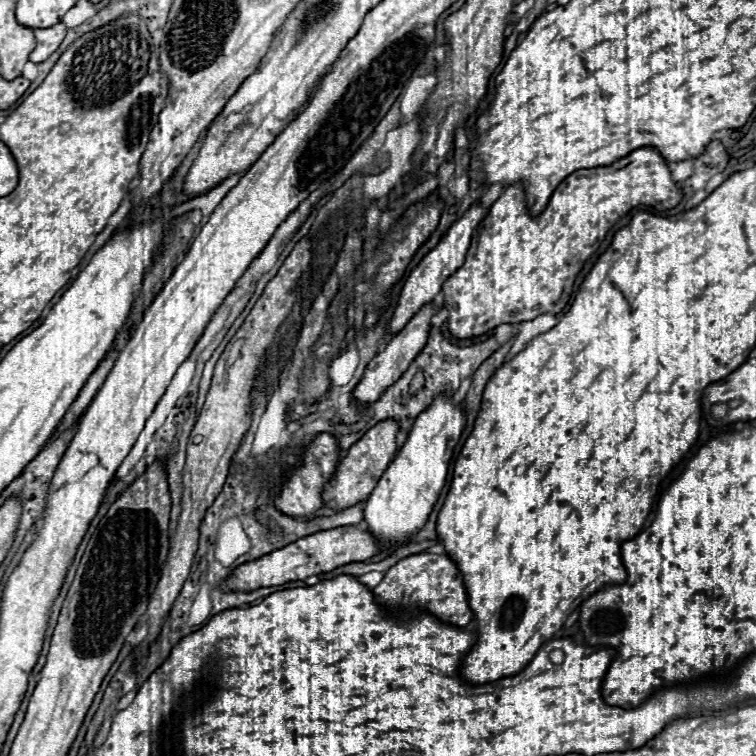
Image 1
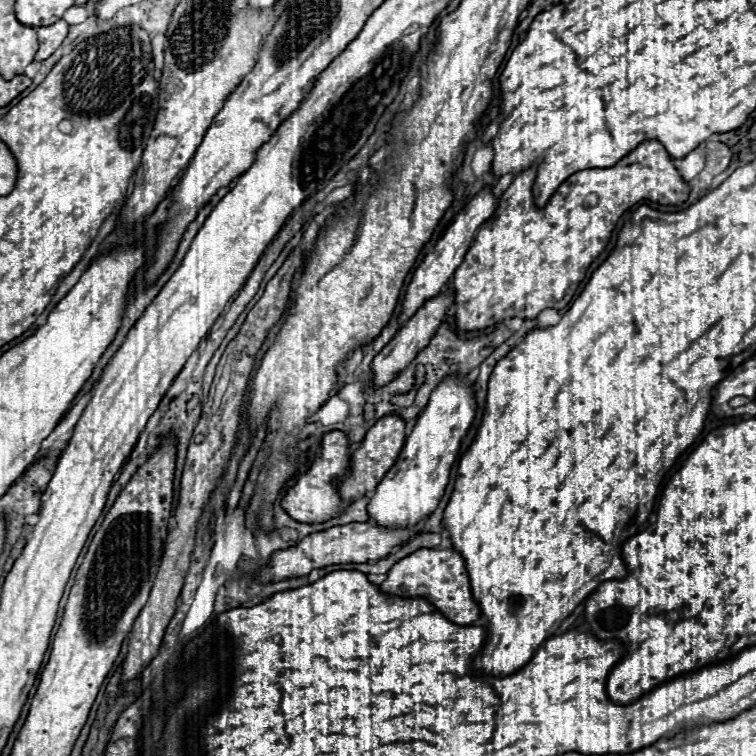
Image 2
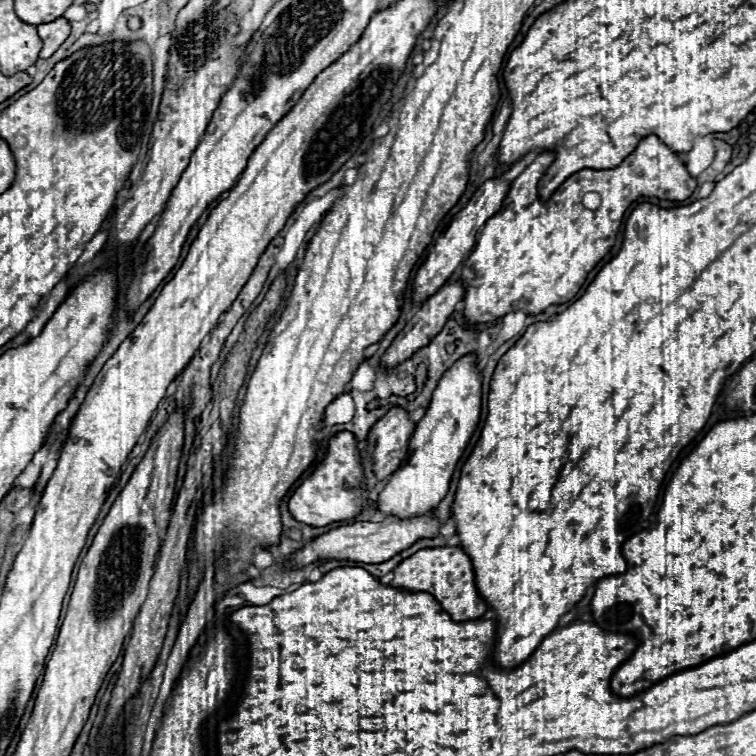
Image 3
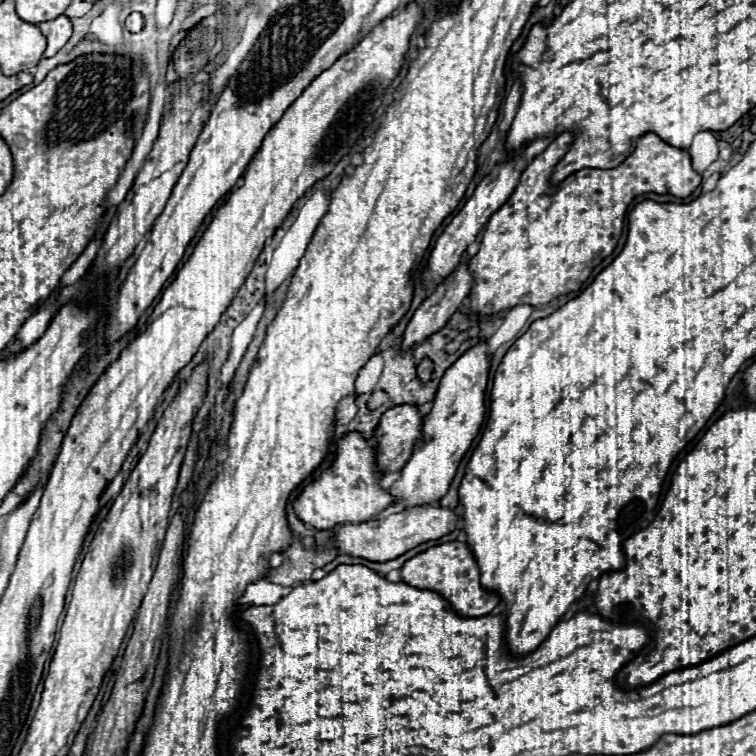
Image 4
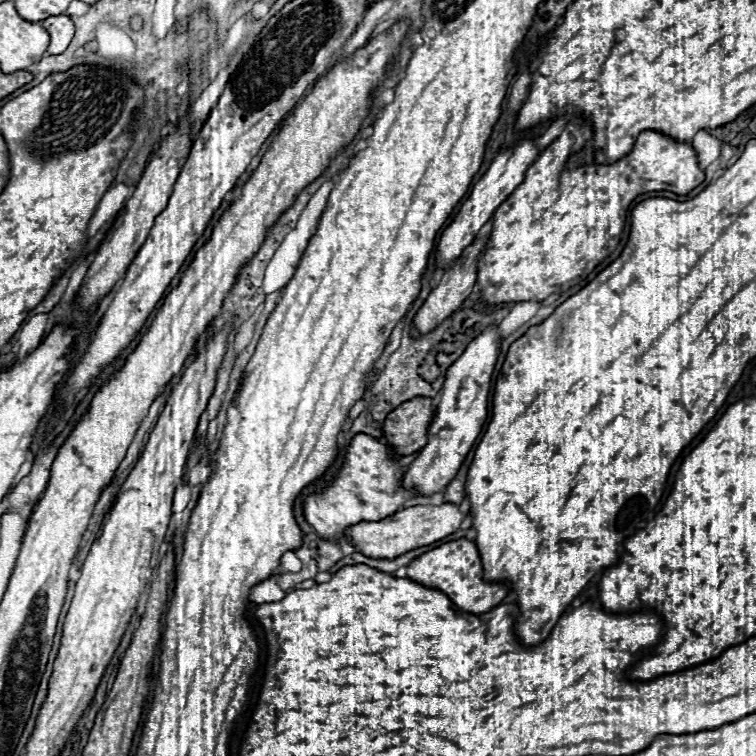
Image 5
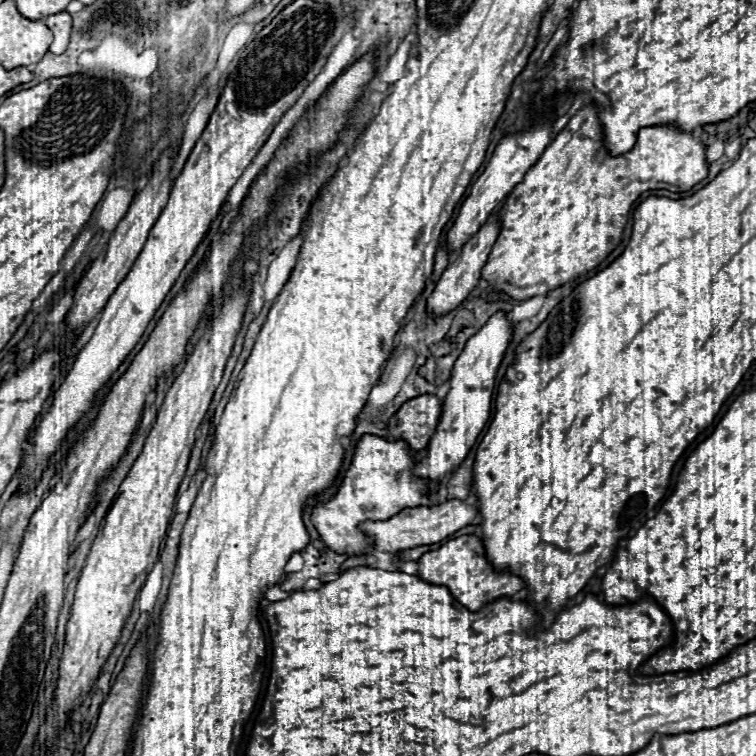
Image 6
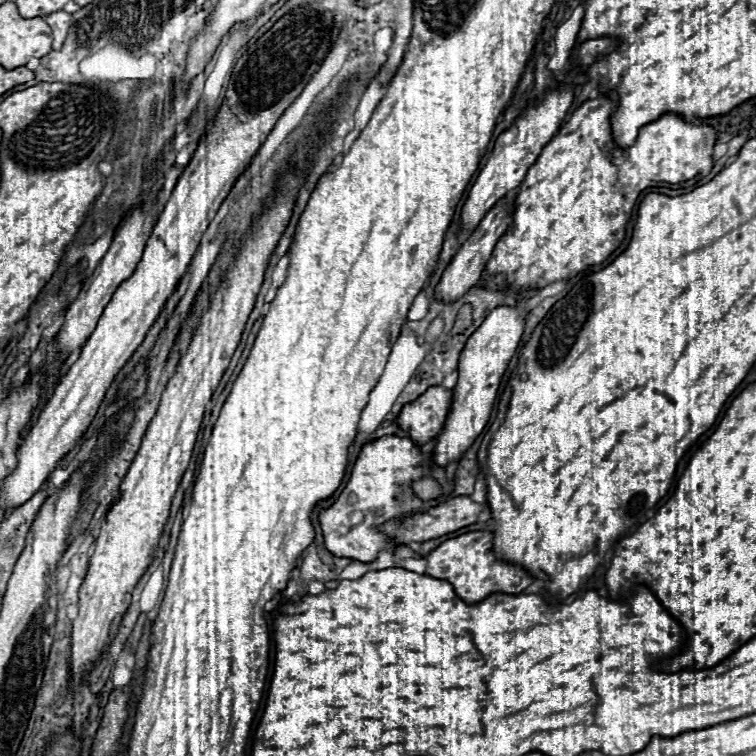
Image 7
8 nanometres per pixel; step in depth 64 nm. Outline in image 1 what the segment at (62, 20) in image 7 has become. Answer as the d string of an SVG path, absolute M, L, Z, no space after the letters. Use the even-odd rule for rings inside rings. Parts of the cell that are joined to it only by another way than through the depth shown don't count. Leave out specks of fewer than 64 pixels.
M62 22L50 26L50 28L36 28L36 48L30 54L30 62L44 62L52 52L58 50L60 42L66 36L66 26Z

